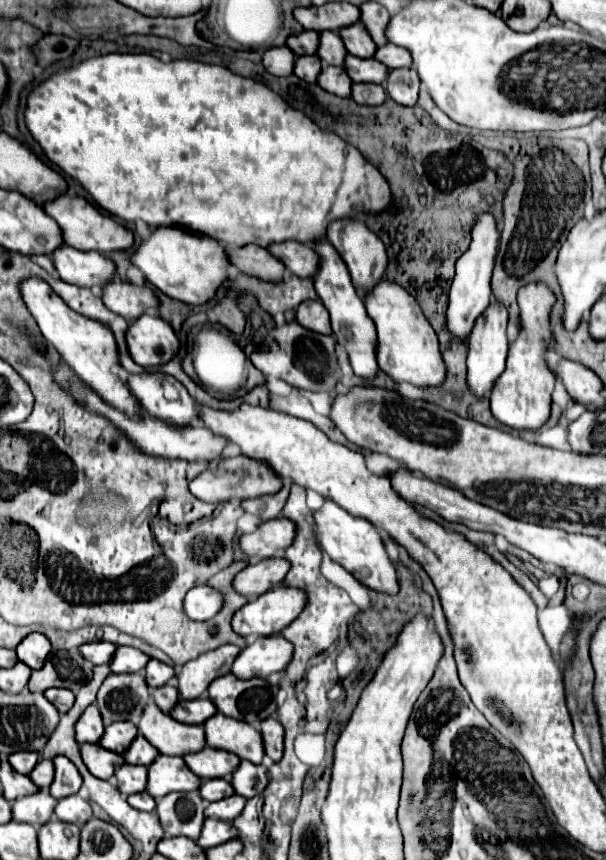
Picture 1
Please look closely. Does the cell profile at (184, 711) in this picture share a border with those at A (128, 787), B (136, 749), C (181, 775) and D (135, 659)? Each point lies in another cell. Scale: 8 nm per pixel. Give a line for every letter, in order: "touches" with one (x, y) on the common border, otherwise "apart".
A: apart
B: apart
C: apart
D: apart

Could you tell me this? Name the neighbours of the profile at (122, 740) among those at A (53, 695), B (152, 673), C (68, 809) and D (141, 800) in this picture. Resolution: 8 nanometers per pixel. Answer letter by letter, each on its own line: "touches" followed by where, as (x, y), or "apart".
A: apart
B: apart
C: apart
D: apart

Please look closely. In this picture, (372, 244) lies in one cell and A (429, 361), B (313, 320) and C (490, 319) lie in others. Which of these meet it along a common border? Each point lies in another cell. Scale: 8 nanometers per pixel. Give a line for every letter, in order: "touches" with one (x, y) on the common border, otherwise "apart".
A: touches (374, 287)
B: apart
C: apart

